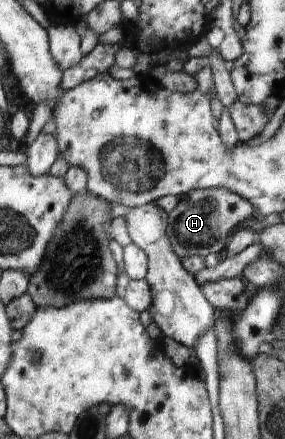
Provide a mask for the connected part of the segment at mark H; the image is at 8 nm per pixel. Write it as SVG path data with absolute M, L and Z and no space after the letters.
M225 188L191 190L180 197L175 209L168 213L168 238L173 251L183 259L185 256L203 256L225 252L233 231L255 213L252 205L239 194Z

